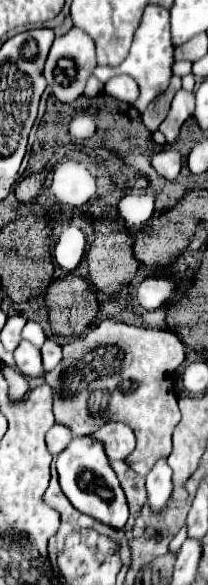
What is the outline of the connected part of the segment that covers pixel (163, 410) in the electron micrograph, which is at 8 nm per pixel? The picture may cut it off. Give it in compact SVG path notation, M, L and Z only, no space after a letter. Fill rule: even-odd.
M116 318L102 320L84 338L78 338L64 346L64 356L58 368L46 374L46 382L54 394L54 416L56 422L68 426L74 436L90 436L102 424L124 422L136 434L136 448L124 460L136 474L146 476L154 462L168 458L172 450L172 430L180 422L180 410L174 392L174 372L184 362L184 344L174 332L148 330L124 324Z

